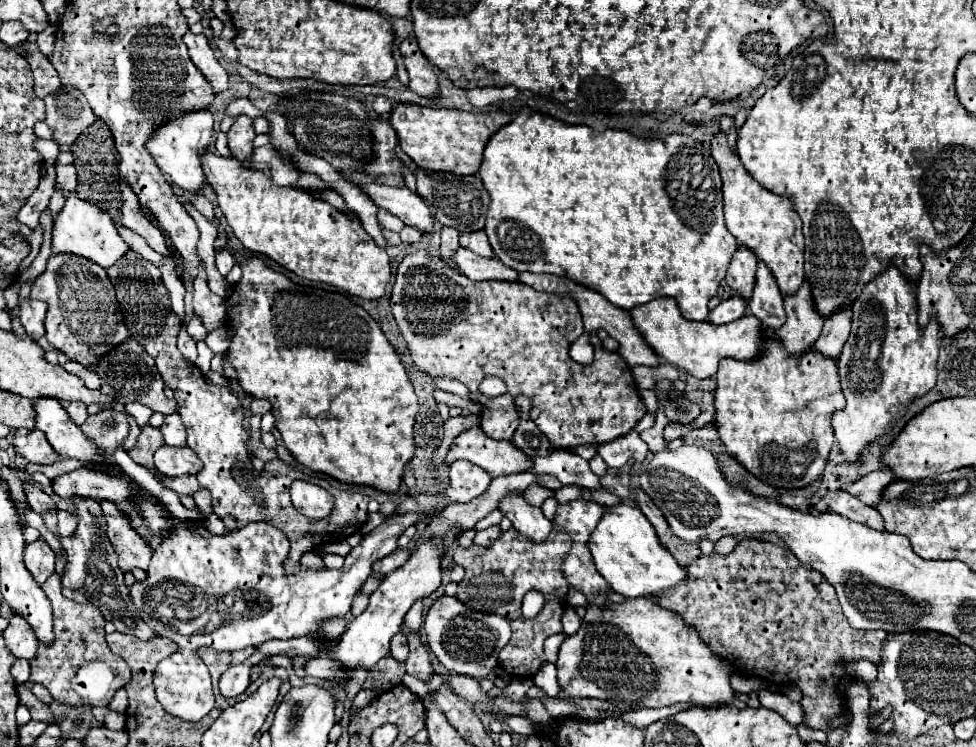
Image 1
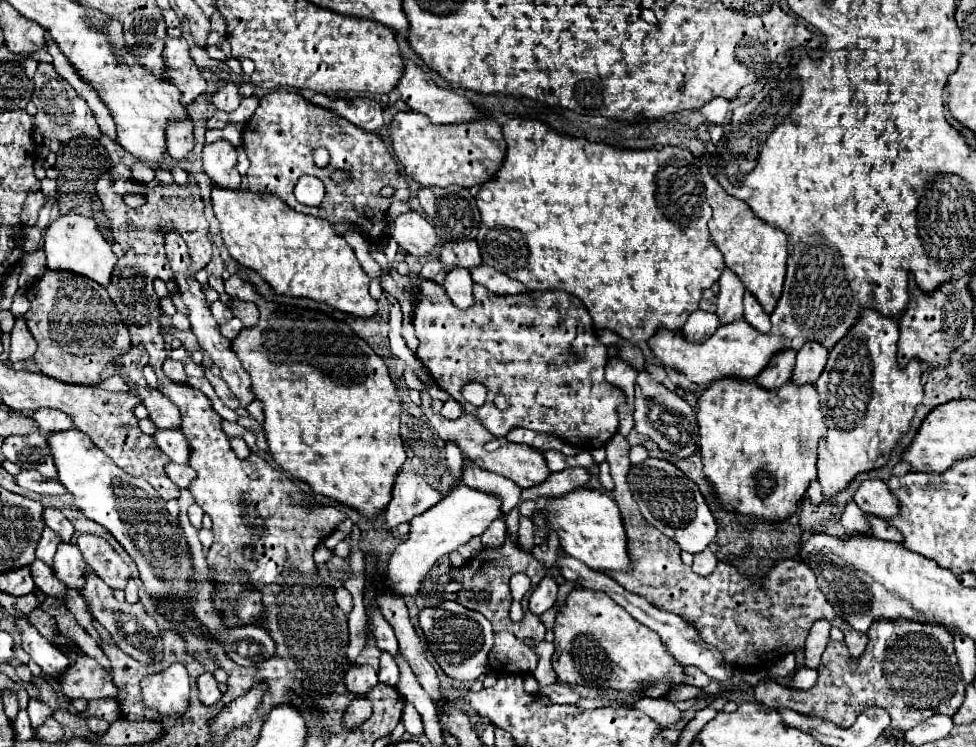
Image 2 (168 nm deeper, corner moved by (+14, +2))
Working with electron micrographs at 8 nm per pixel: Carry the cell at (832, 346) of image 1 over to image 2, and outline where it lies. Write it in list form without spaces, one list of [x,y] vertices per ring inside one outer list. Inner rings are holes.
[[[807,341],[797,353],[797,365],[793,369],[793,381],[801,383],[815,383],[821,371],[825,369],[829,349],[817,341]]]

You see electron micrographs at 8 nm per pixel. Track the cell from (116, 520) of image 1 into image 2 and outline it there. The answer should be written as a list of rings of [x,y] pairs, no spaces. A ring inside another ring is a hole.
[[[81,533],[77,539],[77,547],[81,549],[83,557],[89,565],[93,565],[93,571],[113,589],[125,589],[127,579],[131,577],[131,571],[127,563],[121,559],[121,555],[103,539],[91,533]]]

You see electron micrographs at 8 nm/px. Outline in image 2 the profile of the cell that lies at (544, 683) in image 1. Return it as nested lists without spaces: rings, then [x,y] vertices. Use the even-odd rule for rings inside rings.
[[[561,683],[539,687],[539,693],[545,695],[553,703],[577,703],[579,701],[579,695],[575,693],[575,689],[567,687],[567,685],[561,685]]]

